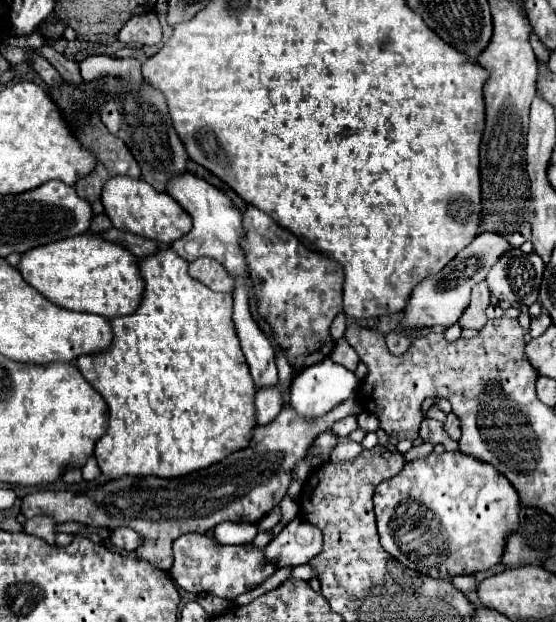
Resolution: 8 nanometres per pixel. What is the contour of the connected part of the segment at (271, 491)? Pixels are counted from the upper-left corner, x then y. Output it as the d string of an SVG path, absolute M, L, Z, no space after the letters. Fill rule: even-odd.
M357 395L339 403L335 409L317 419L301 417L293 407L283 407L273 423L255 427L247 449L233 453L225 461L203 471L177 479L123 477L91 489L91 495L73 491L33 491L23 497L21 513L27 519L49 515L55 523L77 521L93 527L103 525L107 529L117 529L121 525L131 527L141 535L139 557L151 561L151 565L157 569L169 571L173 565L171 545L177 537L187 533L209 533L223 521L261 521L285 497L291 483L291 469L305 457L311 441L321 431L331 429L335 421L347 415L359 415L361 411L363 407L359 405Z

